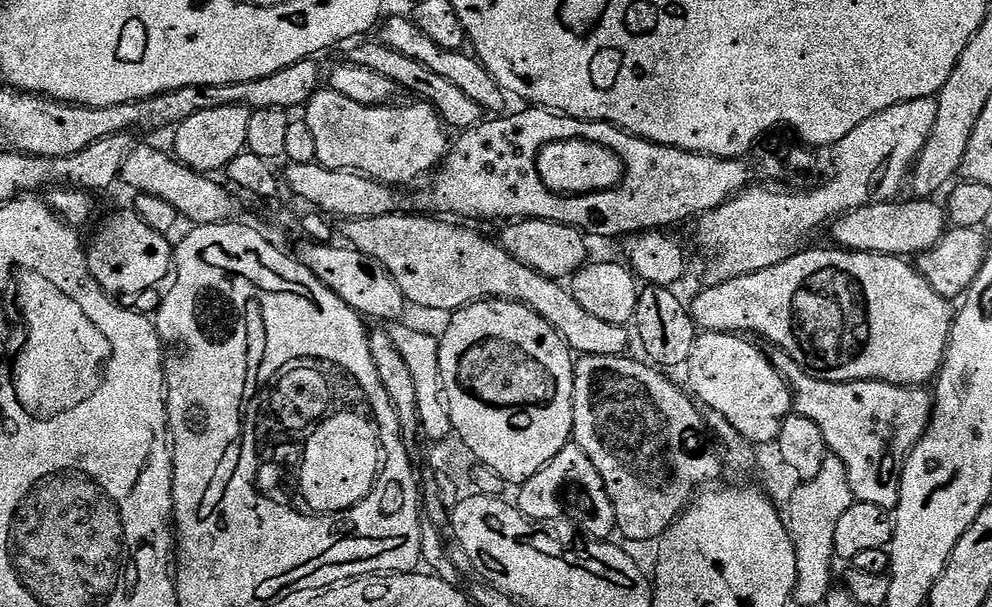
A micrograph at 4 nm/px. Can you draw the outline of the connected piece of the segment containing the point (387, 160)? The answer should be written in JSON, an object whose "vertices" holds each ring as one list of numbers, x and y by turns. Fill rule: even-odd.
{"vertices":[[331,90,316,91,306,105,305,116,302,116,303,123,310,126,310,134,314,134,314,146,318,150,316,163,335,172,358,172,389,186,408,184,428,171,431,173,450,151,450,136,448,140,444,121,431,104,412,102,409,108,392,107,354,102,354,98,346,98]]}

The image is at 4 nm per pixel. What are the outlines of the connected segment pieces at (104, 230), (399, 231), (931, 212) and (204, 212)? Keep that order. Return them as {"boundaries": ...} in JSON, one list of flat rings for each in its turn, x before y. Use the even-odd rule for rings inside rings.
{"boundaries":[[[135,211,120,212,110,217,86,244,88,269,106,295,113,298,140,296,169,279,174,268,174,248,168,245,168,240,165,233,146,226]],[[428,214,400,215,350,220,343,226,344,236,348,239,345,241,385,268,394,282,398,282,409,305,451,314,478,300,515,300,550,322,573,353,623,356,629,351,629,329,625,325,602,322,600,318,594,318,594,314,586,314,561,281,546,278,518,262,495,239,487,240,471,232,468,229,471,227,457,226]],[[911,198,905,204,901,202,889,202,886,204,870,204,866,208,860,208,857,212,847,212,839,217,831,225,832,236,837,240,841,249,850,252,873,252,879,256,899,256,901,258,916,258,920,253,928,252,940,239,944,237,946,231,946,212,940,208,932,198]],[[136,148,128,157,123,157,122,160,122,180,125,180,130,187,133,188,133,193,143,194,146,196,157,196,162,198,162,202,170,202,170,206,174,206,174,210,178,210,181,217,185,221,193,220,193,225,201,224,227,224,233,219,232,216,236,212,236,200,223,188,220,184,215,184,211,175,195,172,192,168,187,168,185,164,179,160,168,156,160,148]]]}

